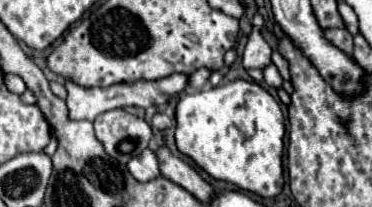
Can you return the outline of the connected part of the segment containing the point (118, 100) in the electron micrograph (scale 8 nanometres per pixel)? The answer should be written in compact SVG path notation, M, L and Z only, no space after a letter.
M172 74L172 76L166 76L162 80L154 80L154 82L134 82L134 84L116 84L116 86L110 86L110 88L84 88L84 86L78 86L74 84L72 80L66 80L66 90L68 90L68 110L70 110L70 118L72 120L94 120L96 116L108 112L108 110L114 110L114 108L124 108L124 106L142 106L142 108L148 108L148 106L160 106L160 104L166 104L170 96L178 94L178 92L184 92L188 88L188 74Z

